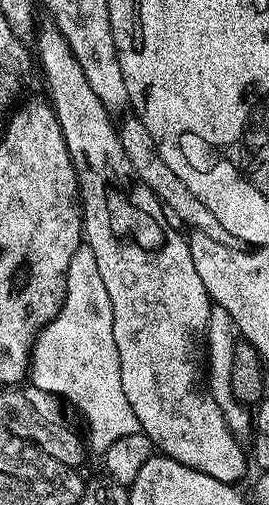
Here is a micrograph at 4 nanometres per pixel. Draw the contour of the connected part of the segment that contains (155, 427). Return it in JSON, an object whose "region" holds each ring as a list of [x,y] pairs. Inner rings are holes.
{"region":[[[55,23],[47,24],[41,24],[34,34],[34,57],[38,62],[38,69],[40,65],[41,71],[44,72],[44,81],[48,84],[46,97],[62,127],[62,135],[66,139],[66,151],[70,155],[72,166],[76,172],[78,201],[82,206],[82,237],[90,247],[90,251],[94,251],[94,259],[97,261],[98,271],[102,275],[102,284],[106,286],[106,291],[110,295],[110,307],[114,311],[114,347],[118,347],[118,363],[122,371],[122,391],[126,391],[126,399],[130,403],[130,407],[134,407],[134,415],[138,415],[140,432],[145,433],[151,439],[153,446],[163,456],[174,459],[194,471],[202,471],[202,475],[210,475],[214,479],[218,479],[218,483],[236,485],[243,479],[244,472],[250,469],[250,461],[246,456],[245,446],[243,449],[236,442],[239,441],[237,434],[229,429],[218,403],[212,398],[212,393],[208,389],[206,342],[208,340],[208,320],[214,302],[206,291],[206,283],[202,283],[197,269],[194,268],[194,259],[190,259],[187,236],[183,232],[179,233],[181,230],[170,220],[169,214],[154,195],[154,191],[150,191],[150,187],[146,187],[146,183],[142,183],[142,179],[138,179],[134,167],[130,167],[130,159],[126,159],[126,151],[122,151],[117,122],[115,120],[112,122],[113,114],[102,103],[102,99],[98,99],[98,95],[94,95],[90,83],[86,83],[86,74],[83,73],[82,66],[78,64],[78,59],[74,59],[74,51],[70,51],[70,43],[66,43],[62,31],[58,31]]]}

